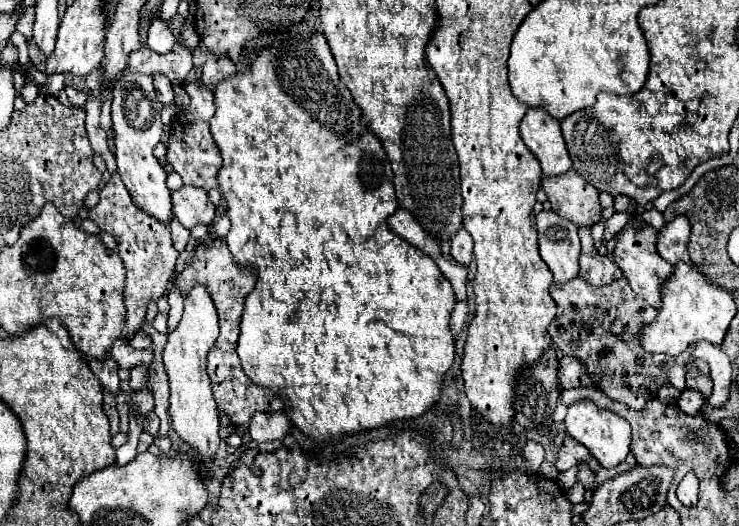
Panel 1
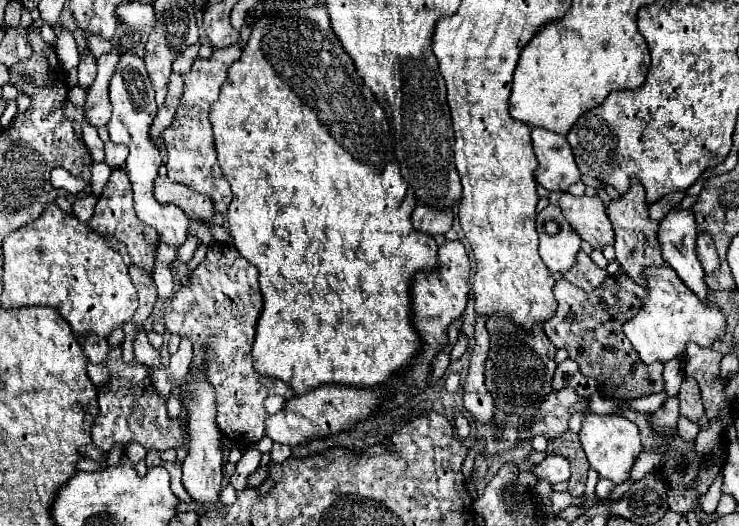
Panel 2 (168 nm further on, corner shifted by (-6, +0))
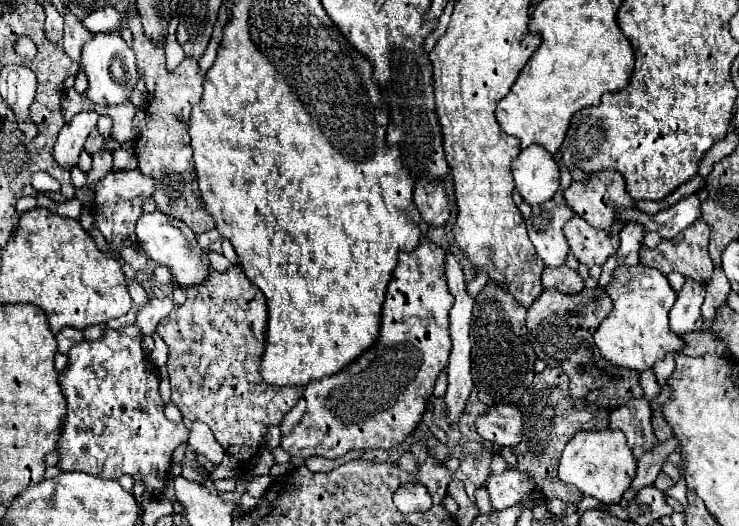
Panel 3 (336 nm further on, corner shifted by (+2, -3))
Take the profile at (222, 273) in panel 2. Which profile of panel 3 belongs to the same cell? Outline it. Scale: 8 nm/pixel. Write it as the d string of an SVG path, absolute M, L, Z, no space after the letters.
M229 266L229 270L225 274L217 272L217 270L211 270L211 278L207 278L207 282L203 282L203 286L197 286L197 288L191 288L187 290L187 300L181 304L181 306L175 306L171 310L169 316L165 316L159 326L157 326L157 334L165 340L165 344L169 346L169 360L167 360L167 370L169 370L169 382L171 382L171 400L175 402L175 406L181 410L183 418L189 418L189 420L199 420L199 422L205 422L211 432L215 434L215 440L223 446L223 450L227 450L227 454L231 458L237 460L239 464L239 470L243 472L243 468L255 458L255 454L259 452L261 444L263 444L263 438L269 430L269 426L279 426L281 424L281 418L283 414L287 414L295 402L299 400L299 388L291 388L291 386L271 386L271 384L265 384L263 378L261 378L261 372L259 372L259 362L261 362L261 356L263 356L263 350L265 350L265 334L267 334L267 304L265 304L265 296L263 292L251 284L247 280L247 276L243 274L243 270L239 266Z

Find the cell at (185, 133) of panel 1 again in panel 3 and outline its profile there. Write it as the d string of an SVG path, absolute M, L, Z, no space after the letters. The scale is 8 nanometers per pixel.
M127 6L125 14L127 14L129 30L133 32L131 48L137 56L137 78L141 78L147 88L147 104L145 104L147 126L135 142L135 156L139 160L137 170L145 176L151 176L157 182L153 196L151 196L155 200L157 210L161 210L163 214L167 214L171 218L179 218L195 234L213 230L215 222L203 210L203 200L199 198L191 138L187 134L191 108L199 102L201 92L203 92L203 74L205 72L197 66L197 60L193 60L193 58L185 58L181 62L181 66L177 66L175 70L167 70L165 58L161 56L161 46L155 46L145 36L137 10Z

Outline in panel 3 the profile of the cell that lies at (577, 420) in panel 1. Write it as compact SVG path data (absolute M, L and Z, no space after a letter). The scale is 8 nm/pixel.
M601 430L601 432L579 432L565 446L559 460L559 480L577 486L585 496L593 496L603 504L619 504L625 490L635 478L637 460L631 454L623 432Z

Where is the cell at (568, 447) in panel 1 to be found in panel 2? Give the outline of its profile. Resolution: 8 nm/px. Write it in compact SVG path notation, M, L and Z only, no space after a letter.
M549 455L545 461L541 461L535 467L533 473L539 479L547 479L549 483L567 481L571 477L571 463L569 463L569 459L565 459L561 455Z

